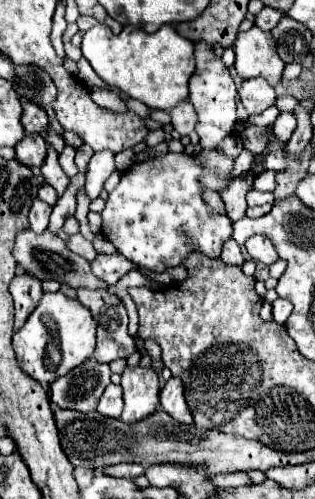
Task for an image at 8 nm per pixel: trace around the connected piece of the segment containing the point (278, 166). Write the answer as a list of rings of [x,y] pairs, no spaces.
[[[274,150],[274,152],[270,152],[270,154],[266,156],[266,166],[268,166],[268,170],[276,170],[276,172],[284,170],[284,168],[286,168],[284,152],[282,152],[282,150]]]

